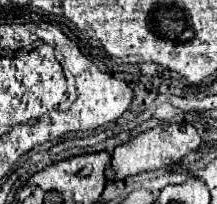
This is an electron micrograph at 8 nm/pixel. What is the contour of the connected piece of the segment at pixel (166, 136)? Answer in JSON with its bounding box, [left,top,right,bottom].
[113,124,201,180]

